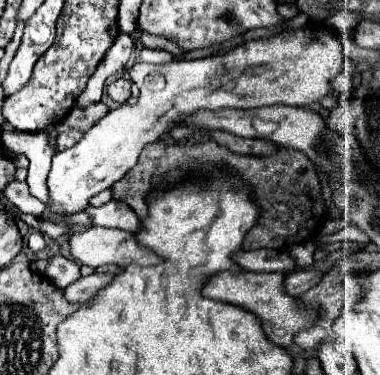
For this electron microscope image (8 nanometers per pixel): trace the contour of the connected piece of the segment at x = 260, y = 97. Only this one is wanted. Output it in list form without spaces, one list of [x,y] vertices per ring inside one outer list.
[[[319,24],[303,26],[287,32],[287,36],[247,40],[225,54],[207,58],[169,64],[135,64],[129,74],[141,90],[139,100],[109,110],[75,146],[55,154],[47,178],[49,204],[41,220],[83,212],[91,196],[111,188],[137,164],[143,146],[157,142],[171,126],[179,126],[183,118],[197,110],[247,110],[273,104],[309,106],[333,92],[329,80],[343,68],[339,36]]]

